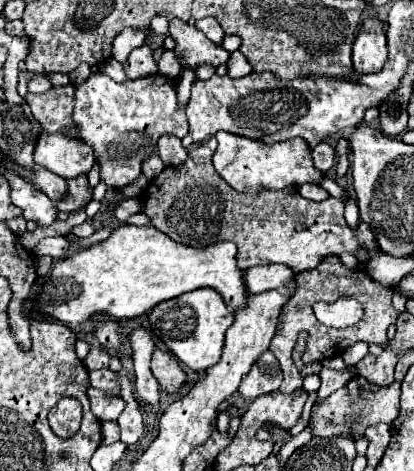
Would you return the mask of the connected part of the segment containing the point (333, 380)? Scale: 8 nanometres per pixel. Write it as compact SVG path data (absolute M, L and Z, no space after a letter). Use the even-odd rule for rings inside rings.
M346 366L344 370L330 370L330 368L320 370L322 386L320 386L316 398L322 398L322 400L324 400L324 398L330 396L334 390L338 390L342 384L346 384L350 378L354 378L354 374L356 374L356 366Z

